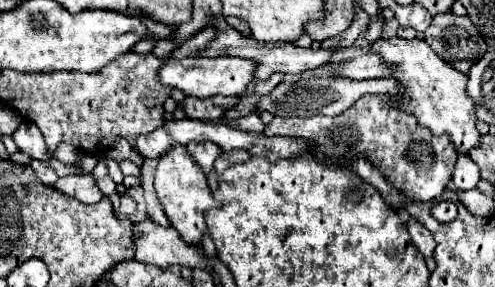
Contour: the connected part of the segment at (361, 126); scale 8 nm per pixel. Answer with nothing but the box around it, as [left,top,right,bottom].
[264,93,458,201]

